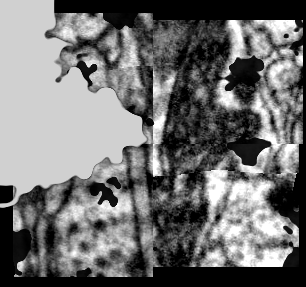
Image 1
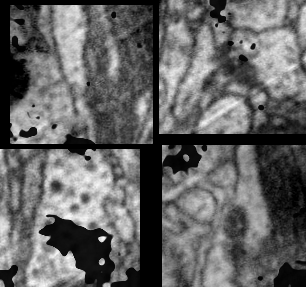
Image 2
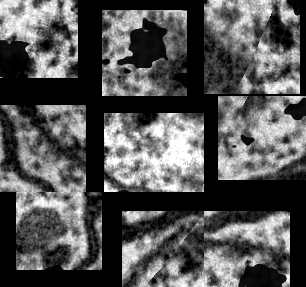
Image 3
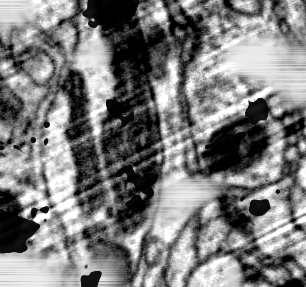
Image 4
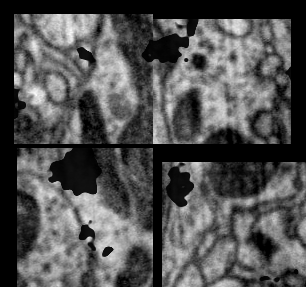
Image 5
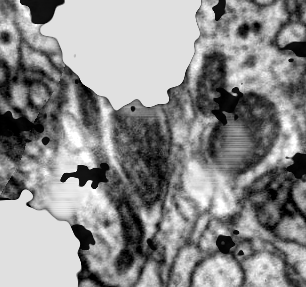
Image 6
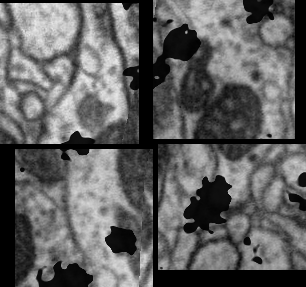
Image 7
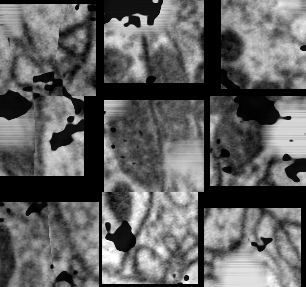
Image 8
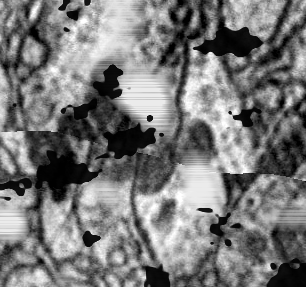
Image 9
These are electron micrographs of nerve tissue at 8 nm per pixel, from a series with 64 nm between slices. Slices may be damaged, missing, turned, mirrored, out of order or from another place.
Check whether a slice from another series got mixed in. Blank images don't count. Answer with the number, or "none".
3

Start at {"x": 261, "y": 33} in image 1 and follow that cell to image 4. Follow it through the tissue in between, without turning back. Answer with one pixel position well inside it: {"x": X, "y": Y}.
{"x": 65, "y": 36}

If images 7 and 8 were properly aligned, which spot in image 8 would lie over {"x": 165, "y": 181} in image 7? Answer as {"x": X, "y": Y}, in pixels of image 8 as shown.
{"x": 155, "y": 194}

